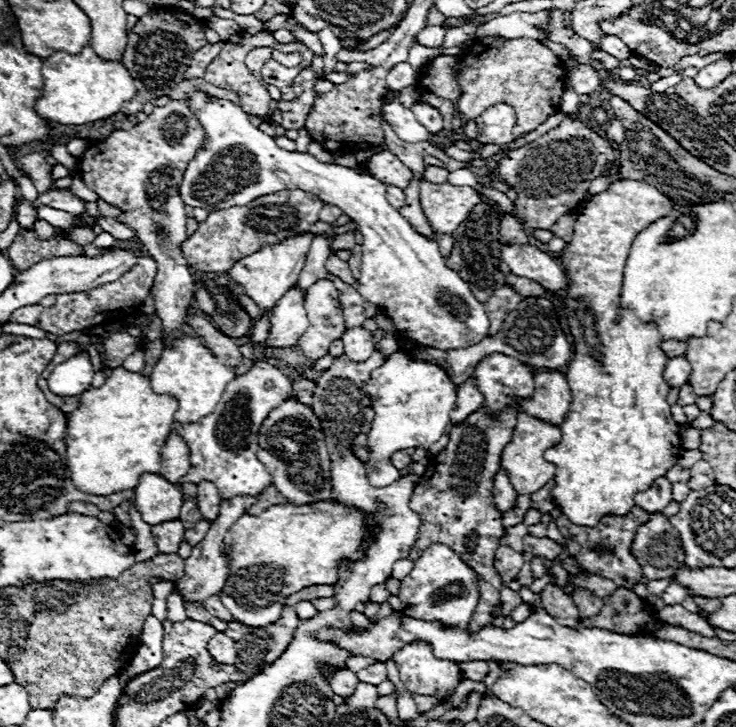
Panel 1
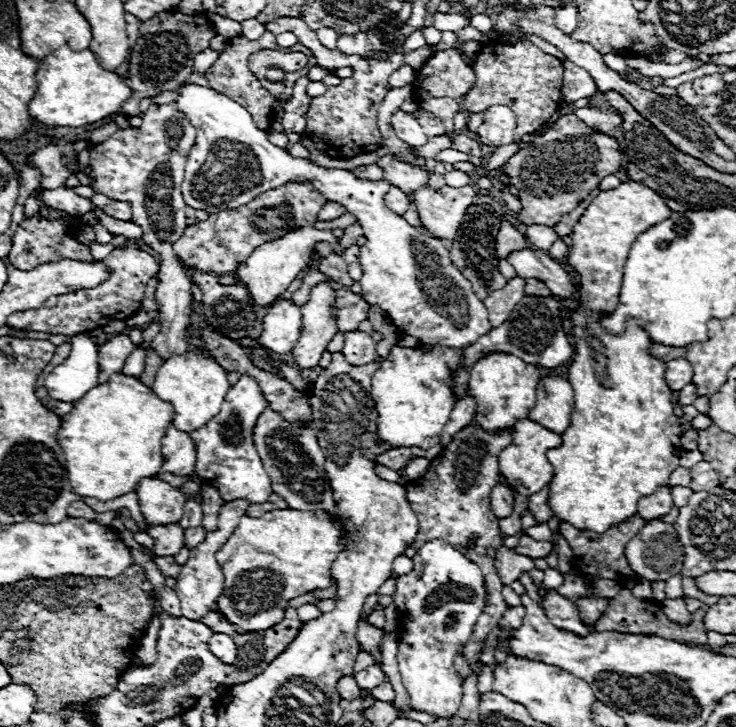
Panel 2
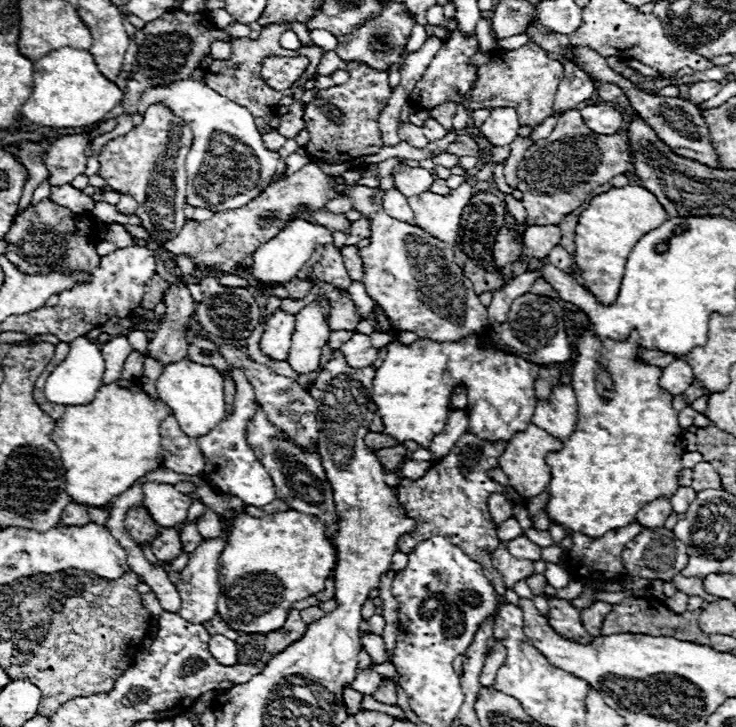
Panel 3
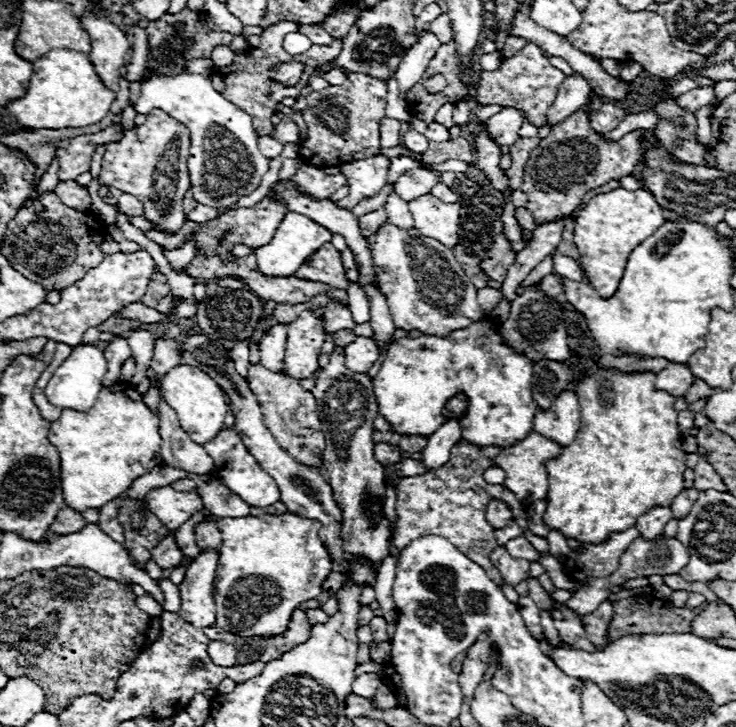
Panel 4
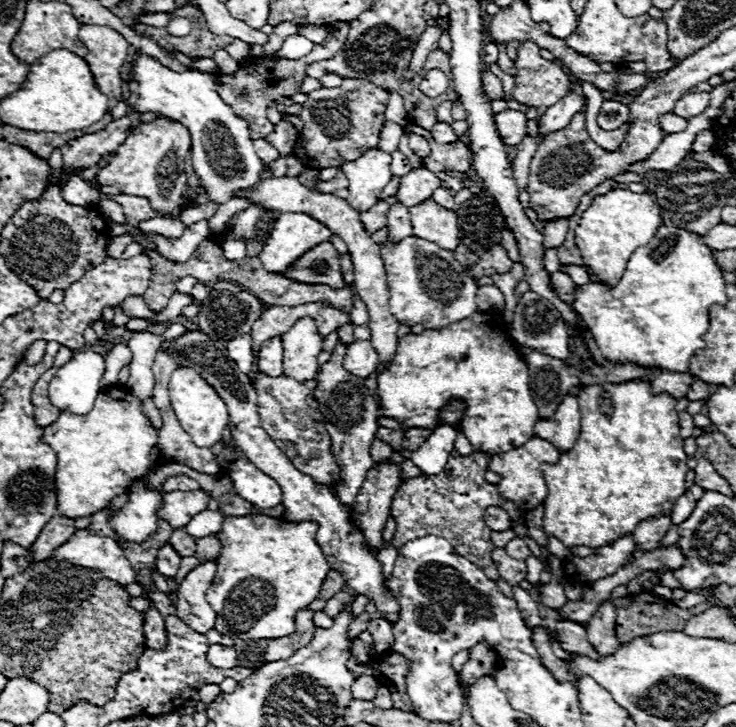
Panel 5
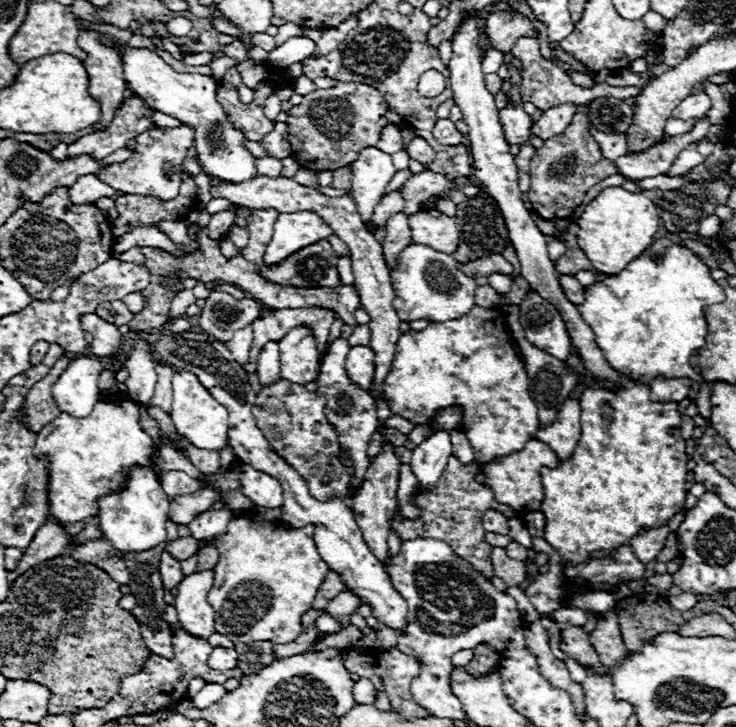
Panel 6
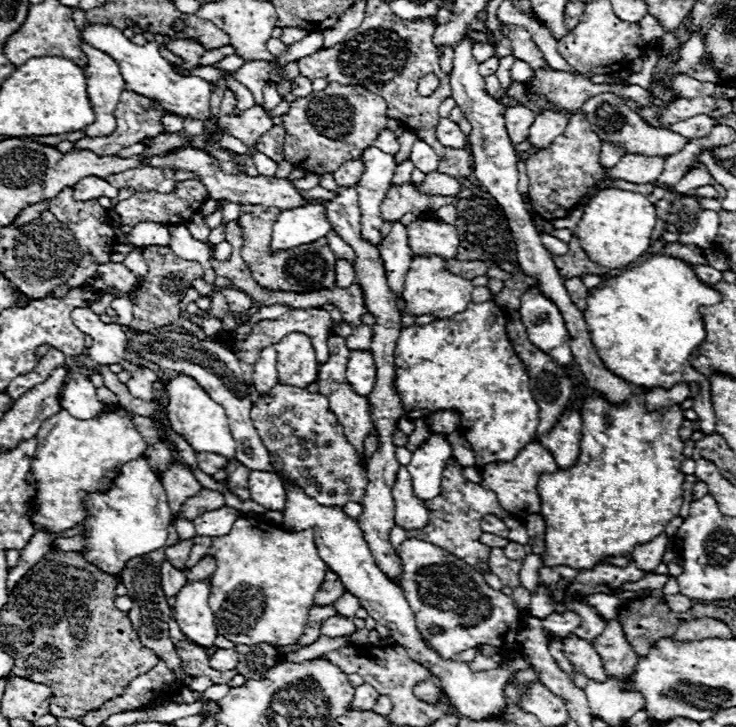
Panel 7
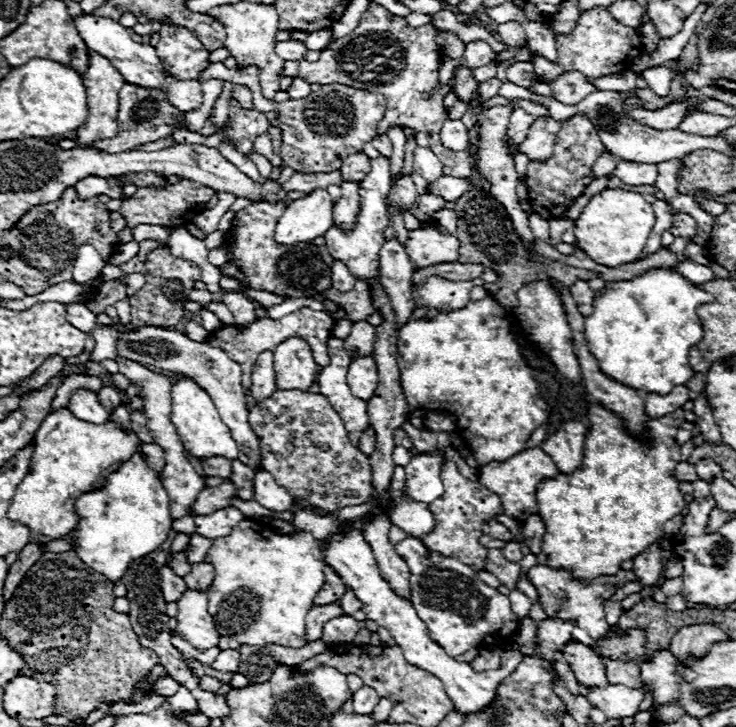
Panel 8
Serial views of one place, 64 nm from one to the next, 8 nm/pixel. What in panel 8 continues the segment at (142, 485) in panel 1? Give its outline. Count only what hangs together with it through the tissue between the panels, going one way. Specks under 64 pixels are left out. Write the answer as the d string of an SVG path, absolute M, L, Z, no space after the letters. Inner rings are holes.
M222 482L220 486L204 488L192 506L192 514L212 514L216 510L228 508L232 498L238 498L236 486L232 482Z

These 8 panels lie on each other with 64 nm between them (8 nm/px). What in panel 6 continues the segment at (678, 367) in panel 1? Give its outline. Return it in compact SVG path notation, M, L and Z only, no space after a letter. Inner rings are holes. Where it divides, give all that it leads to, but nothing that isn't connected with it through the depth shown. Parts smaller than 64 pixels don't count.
M654 380L650 384L652 402L680 402L688 398L692 380Z

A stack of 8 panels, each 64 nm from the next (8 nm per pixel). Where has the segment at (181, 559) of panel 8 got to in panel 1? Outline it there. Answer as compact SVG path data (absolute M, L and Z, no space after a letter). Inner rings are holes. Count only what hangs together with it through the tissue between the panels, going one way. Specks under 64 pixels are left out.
M202 520L202 522L198 522L194 528L186 530L186 536L184 536L184 540L186 540L190 546L196 546L196 544L200 544L200 542L204 540L204 536L206 536L208 528L210 528L210 524L208 524L206 520Z

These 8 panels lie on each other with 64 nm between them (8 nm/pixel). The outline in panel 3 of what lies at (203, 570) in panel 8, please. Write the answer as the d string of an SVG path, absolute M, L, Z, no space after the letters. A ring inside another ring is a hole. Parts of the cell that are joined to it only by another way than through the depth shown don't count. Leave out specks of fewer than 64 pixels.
M206 508L204 516L198 522L198 532L202 536L202 540L210 540L210 538L218 538L222 534L222 526L220 526L220 518Z

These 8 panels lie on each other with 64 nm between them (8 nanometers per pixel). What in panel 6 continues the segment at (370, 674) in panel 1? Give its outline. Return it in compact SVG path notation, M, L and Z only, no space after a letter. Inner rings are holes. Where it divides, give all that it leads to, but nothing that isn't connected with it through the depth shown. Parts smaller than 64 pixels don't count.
M360 678L354 686L354 702L356 704L374 704L376 702L376 688L370 680Z

